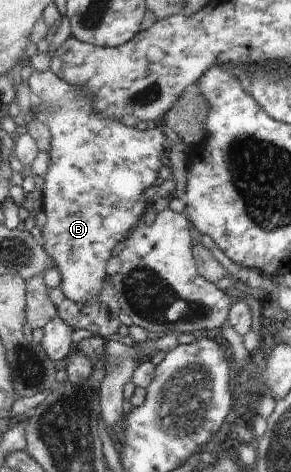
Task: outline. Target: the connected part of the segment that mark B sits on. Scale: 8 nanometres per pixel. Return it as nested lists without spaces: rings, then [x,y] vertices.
[[[51,69],[44,73],[34,70],[28,78],[28,86],[33,94],[37,96],[35,100],[38,102],[37,107],[32,109],[32,111],[40,121],[43,121],[49,127],[52,134],[52,147],[49,152],[50,162],[47,172],[43,175],[44,188],[41,190],[42,198],[40,202],[47,220],[41,230],[41,236],[44,241],[43,247],[50,254],[50,258],[58,268],[58,272],[61,276],[59,288],[63,291],[63,294],[76,303],[91,303],[101,296],[101,293],[105,288],[105,283],[107,280],[110,280],[107,272],[105,272],[105,268],[107,268],[109,258],[113,257],[113,248],[115,248],[121,240],[127,240],[130,235],[129,230],[131,230],[131,228],[139,222],[139,218],[143,216],[143,210],[145,210],[145,198],[143,198],[143,192],[145,192],[145,190],[153,184],[153,180],[157,178],[157,168],[161,166],[161,155],[163,155],[161,152],[161,148],[163,148],[163,134],[157,130],[157,126],[139,131],[135,129],[134,126],[123,124],[121,119],[106,117],[99,109],[96,109],[96,100],[94,99],[91,90],[87,87],[74,85],[69,81],[63,80]]]

